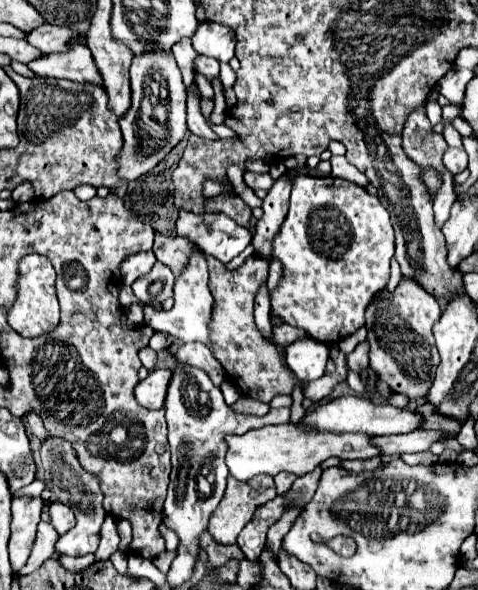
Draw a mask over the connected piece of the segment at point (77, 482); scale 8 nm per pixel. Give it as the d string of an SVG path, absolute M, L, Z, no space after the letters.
M49 437L47 441L43 441L41 463L45 469L47 489L55 495L57 501L69 505L77 517L77 525L73 529L69 529L65 535L59 535L59 539L55 543L55 551L61 555L71 555L71 557L95 553L97 545L99 545L99 529L107 515L101 505L103 493L99 489L99 479L95 479L95 475L83 471L83 467L77 461L75 451L71 449L71 445L67 441L63 443L61 439L55 439L55 437Z

